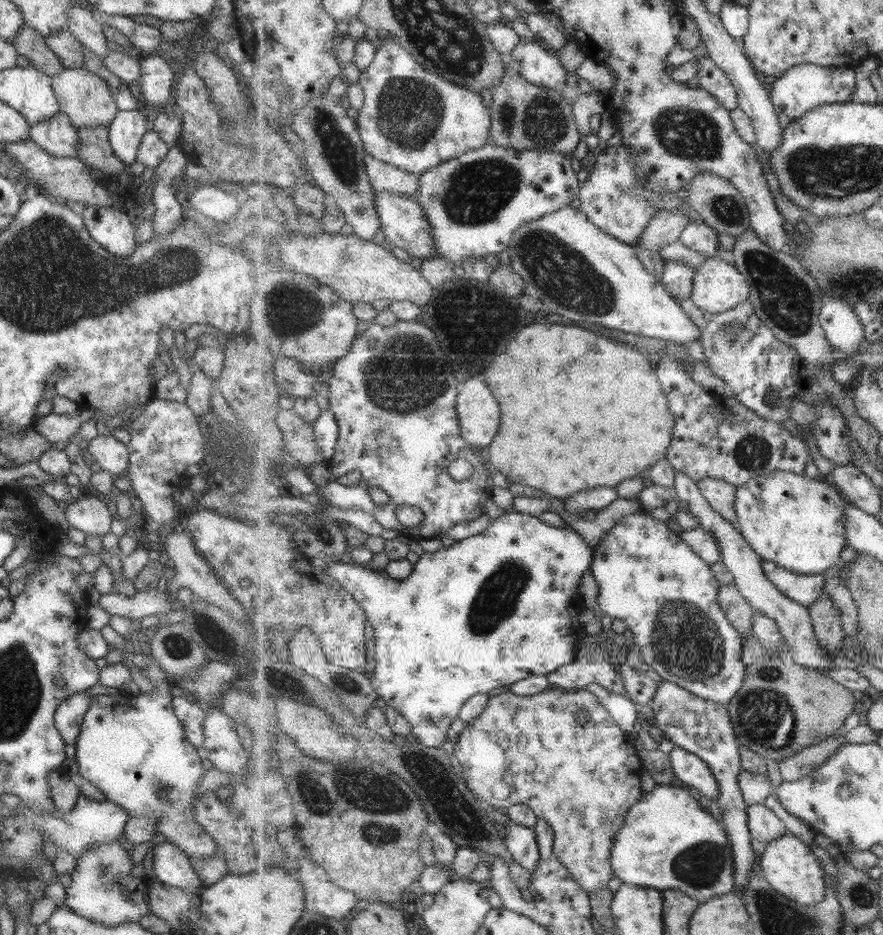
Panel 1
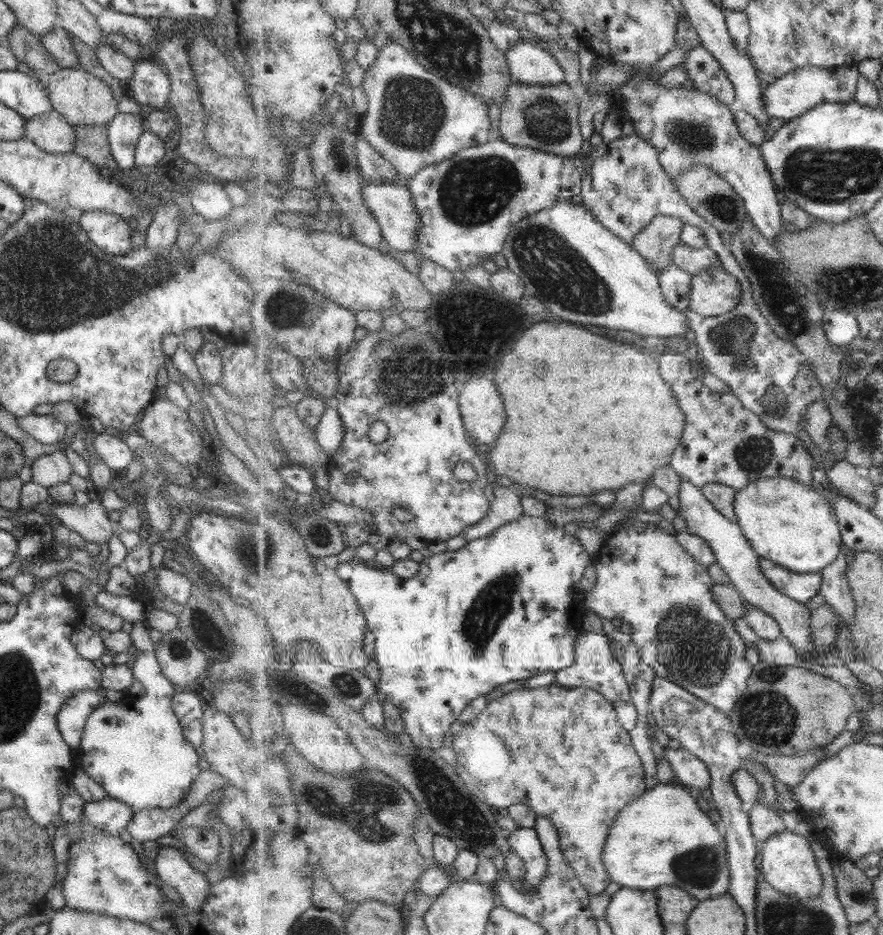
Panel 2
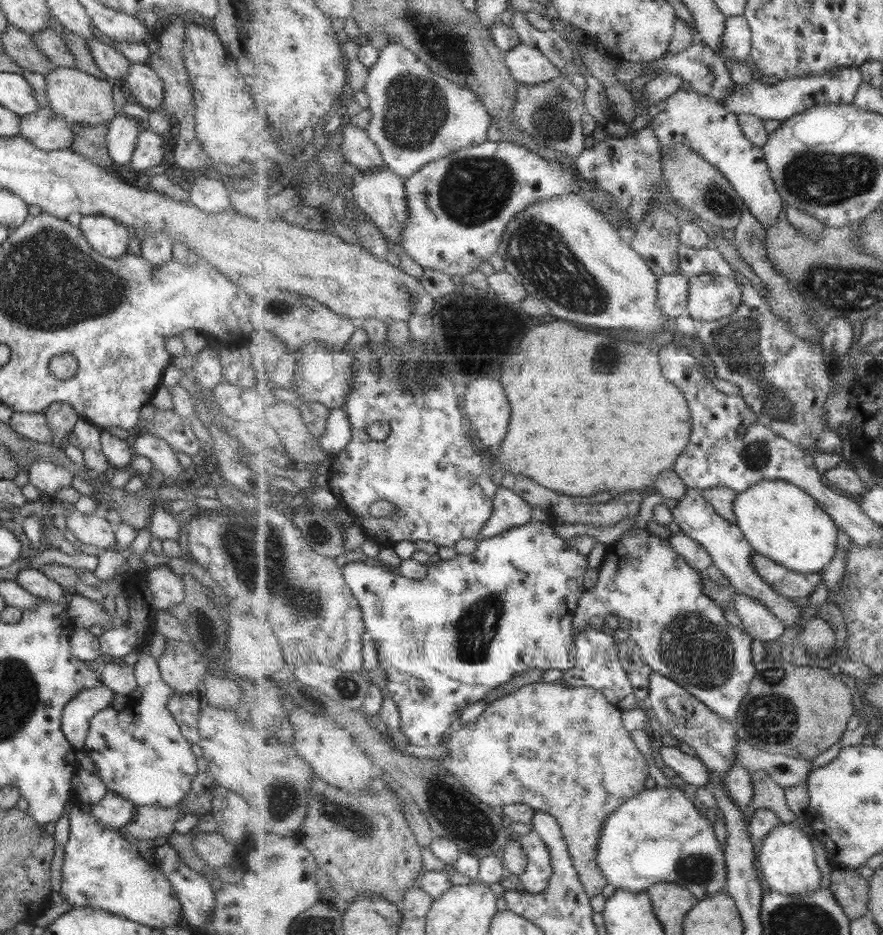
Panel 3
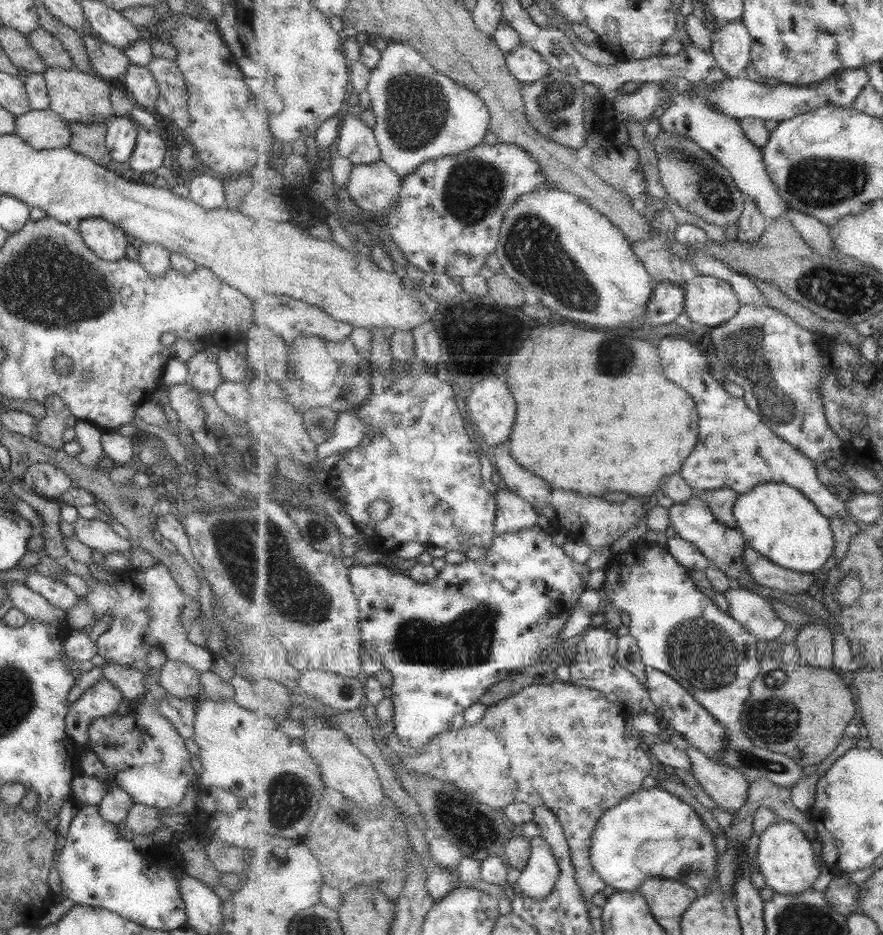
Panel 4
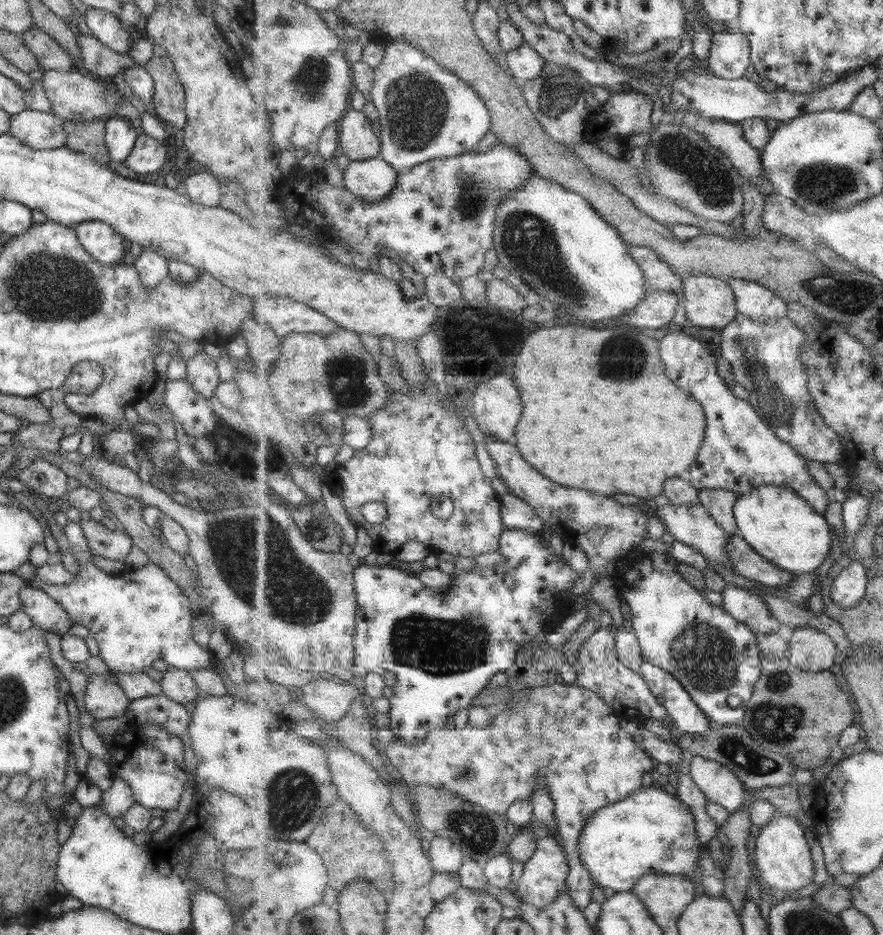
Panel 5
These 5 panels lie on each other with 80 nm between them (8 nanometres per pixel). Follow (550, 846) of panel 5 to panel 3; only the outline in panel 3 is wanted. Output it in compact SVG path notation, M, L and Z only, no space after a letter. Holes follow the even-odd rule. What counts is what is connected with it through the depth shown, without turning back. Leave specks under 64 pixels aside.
M535 830L516 837L523 845L529 861L526 871L519 876L518 883L523 890L527 890L531 894L542 893L547 890L551 877L554 876L549 849Z

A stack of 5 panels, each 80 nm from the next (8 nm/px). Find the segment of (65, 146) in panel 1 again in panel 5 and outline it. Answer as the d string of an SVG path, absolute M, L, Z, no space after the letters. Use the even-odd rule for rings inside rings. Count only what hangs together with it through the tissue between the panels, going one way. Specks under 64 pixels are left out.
M28 108L9 116L7 134L35 150L63 147L67 136L52 112L37 112Z

